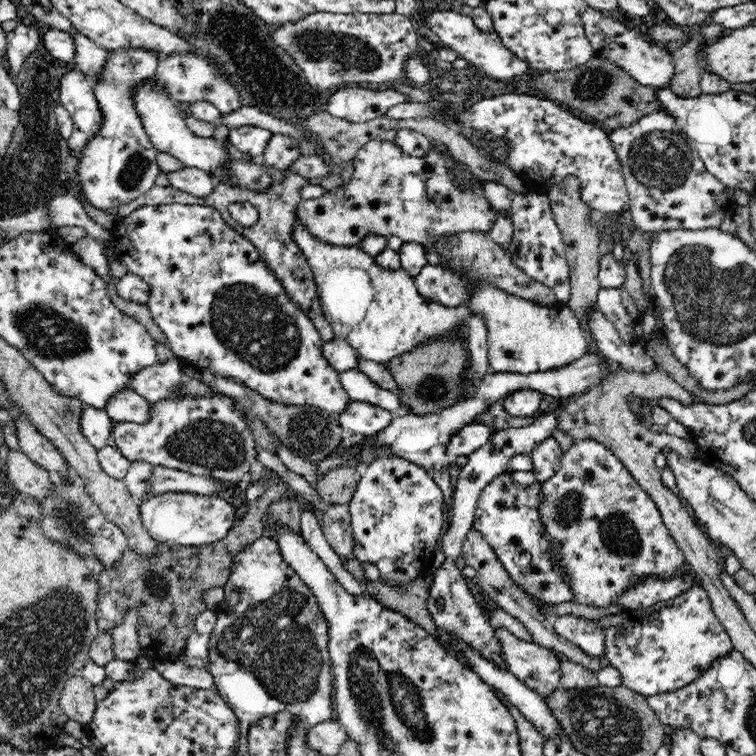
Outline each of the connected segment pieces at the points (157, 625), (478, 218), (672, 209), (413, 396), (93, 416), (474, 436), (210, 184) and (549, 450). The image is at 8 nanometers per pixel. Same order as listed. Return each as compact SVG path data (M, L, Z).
M285 482L270 485L228 534L212 544L189 547L159 543L153 556L125 551L115 567L106 568L97 576L100 585L96 611L99 630L108 632L118 626L126 610L135 608L141 656L154 664L178 659L185 650L188 637L194 632L195 620L207 609L203 594L227 583L235 556L247 544L262 537L266 510L274 502L289 495L292 493Z
M374 138L366 142L356 153L353 160L354 175L349 183L336 189L325 190L324 196L310 200L302 199L296 208L296 219L314 235L316 239L336 246L359 246L361 240L371 234L390 237L398 236L403 242L421 244L427 252L427 261L432 266L441 266L442 259L432 251L432 244L438 236L450 236L460 232L489 232L496 222L498 213L492 209L488 199L484 197L484 181L474 179L465 189L454 179L458 161L448 159L446 153L432 150L421 157L411 157L401 151L392 141L382 141Z
M662 109L609 134L612 146L621 162L628 191L627 206L630 208L632 220L635 226L644 232L677 228L686 230L718 228L726 216L732 217L736 207L732 198L733 189L708 173L693 141L684 134L675 119Z
M462 330L460 336L454 334L454 336L448 336L448 338L436 338L436 340L430 340L426 344L420 344L420 346L413 348L406 354L400 354L400 356L392 358L386 364L387 370L392 372L392 377L394 377L396 385L400 388L400 392L397 394L398 399L410 413L414 415L438 413L450 408L450 406L462 399L462 394L464 394L464 374L468 372L468 366L470 366L469 357L464 356L462 342L465 339L464 330Z
M84 405L82 418L80 418L82 433L88 439L88 443L97 450L101 450L112 443L115 421L110 419L107 412Z
M478 422L463 427L448 442L448 456L452 461L456 457L470 455L472 452L478 451L498 432L493 425L488 426Z
M184 167L184 169L179 172L166 174L170 185L178 190L183 190L188 194L197 196L198 198L210 196L216 185L212 176L198 168Z
M553 437L540 442L532 450L532 471L539 483L548 480L560 468L563 454L560 445Z

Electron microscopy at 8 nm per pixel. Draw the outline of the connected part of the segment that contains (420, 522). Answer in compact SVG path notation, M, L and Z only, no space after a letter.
M380 457L362 469L356 492L349 507L354 556L356 560L372 563L380 569L380 580L392 585L405 585L418 577L430 577L436 544L444 524L444 495L424 467L400 457Z

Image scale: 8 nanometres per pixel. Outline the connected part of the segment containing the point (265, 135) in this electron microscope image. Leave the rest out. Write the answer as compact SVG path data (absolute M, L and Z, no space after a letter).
M254 125L231 128L226 141L249 157L261 159L273 132Z

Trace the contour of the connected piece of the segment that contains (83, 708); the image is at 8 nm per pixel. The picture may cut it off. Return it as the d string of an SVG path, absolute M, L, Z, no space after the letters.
M76 674L66 681L59 698L60 708L66 716L85 727L93 719L97 705L92 688L86 678Z

